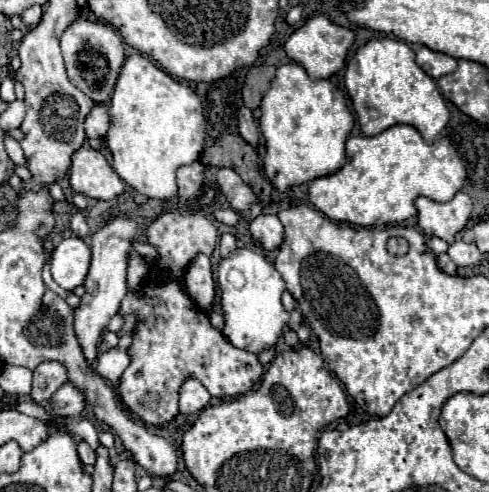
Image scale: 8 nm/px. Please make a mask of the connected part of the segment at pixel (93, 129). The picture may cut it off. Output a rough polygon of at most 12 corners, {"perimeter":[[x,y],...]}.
{"perimeter":[[96,104],[86,116],[88,138],[102,138],[110,128],[110,112]]}

